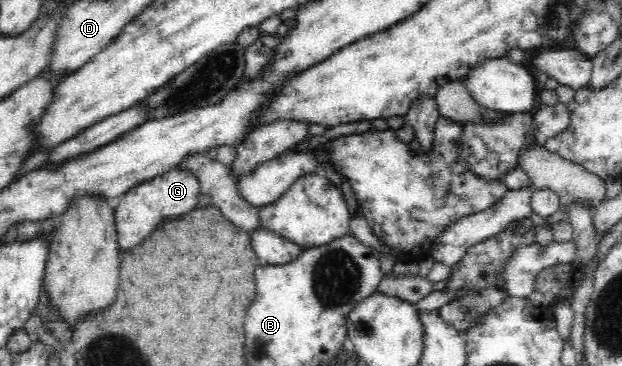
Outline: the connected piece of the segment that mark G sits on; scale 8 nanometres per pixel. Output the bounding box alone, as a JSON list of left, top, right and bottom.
[114,167,200,253]

